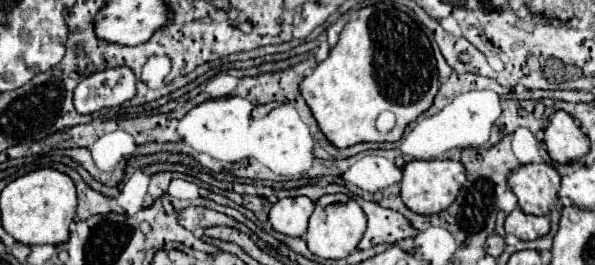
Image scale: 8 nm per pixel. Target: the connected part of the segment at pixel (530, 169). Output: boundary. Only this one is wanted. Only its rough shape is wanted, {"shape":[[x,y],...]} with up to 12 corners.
{"shape":[[547,163],[521,165],[509,177],[519,209],[549,213],[559,173]]}

